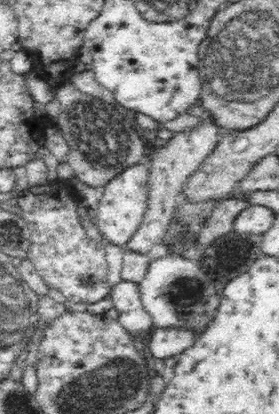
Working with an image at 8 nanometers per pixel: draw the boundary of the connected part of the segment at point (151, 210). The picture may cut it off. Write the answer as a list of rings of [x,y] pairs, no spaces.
[[[207,115],[204,120],[200,120],[197,128],[174,133],[165,146],[147,154],[146,162],[149,166],[147,210],[140,228],[123,247],[124,251],[139,252],[145,255],[151,251],[153,246],[162,242],[174,217],[188,176],[199,168],[221,138],[217,135],[219,134],[218,128],[219,126],[216,126],[212,117]]]

